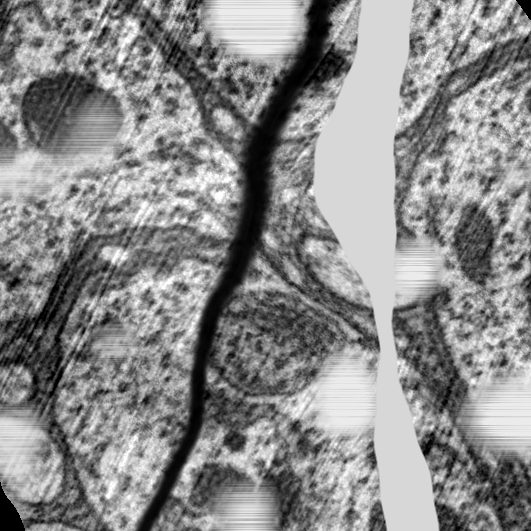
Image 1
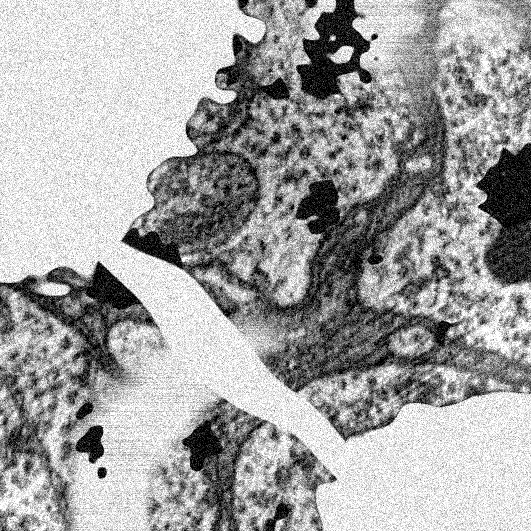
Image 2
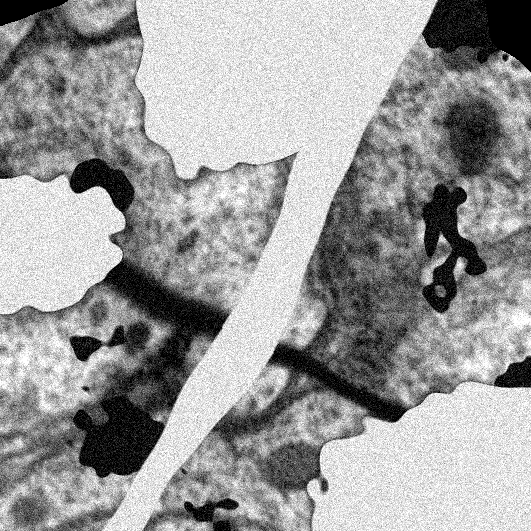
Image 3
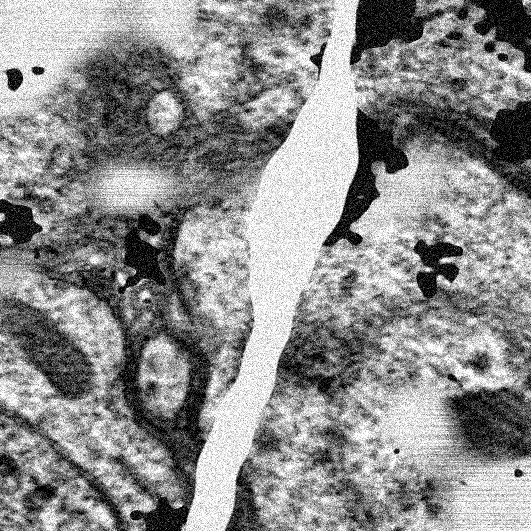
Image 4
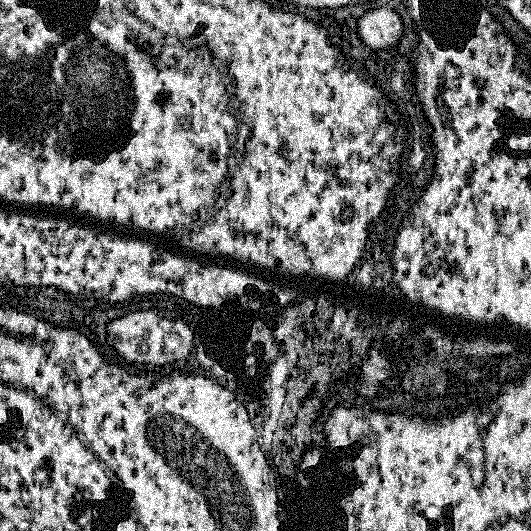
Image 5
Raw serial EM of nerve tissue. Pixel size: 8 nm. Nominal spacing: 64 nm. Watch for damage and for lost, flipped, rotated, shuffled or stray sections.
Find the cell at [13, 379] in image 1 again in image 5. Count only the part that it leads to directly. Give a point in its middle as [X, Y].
[379, 27]

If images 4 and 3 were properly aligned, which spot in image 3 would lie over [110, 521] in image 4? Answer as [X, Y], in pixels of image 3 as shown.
[157, 527]

